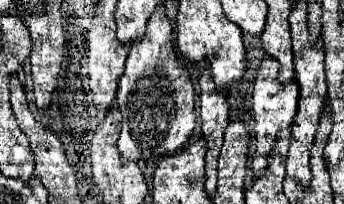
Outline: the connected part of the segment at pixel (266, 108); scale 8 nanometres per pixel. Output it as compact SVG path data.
M263 58L259 72L257 72L257 80L253 86L253 112L255 112L255 140L257 140L257 148L251 160L251 172L255 178L259 178L265 168L267 168L267 156L273 150L275 138L279 130L285 130L291 126L293 118L295 118L295 110L297 110L297 100L299 100L299 88L295 82L281 86L277 80L277 60L273 58Z

